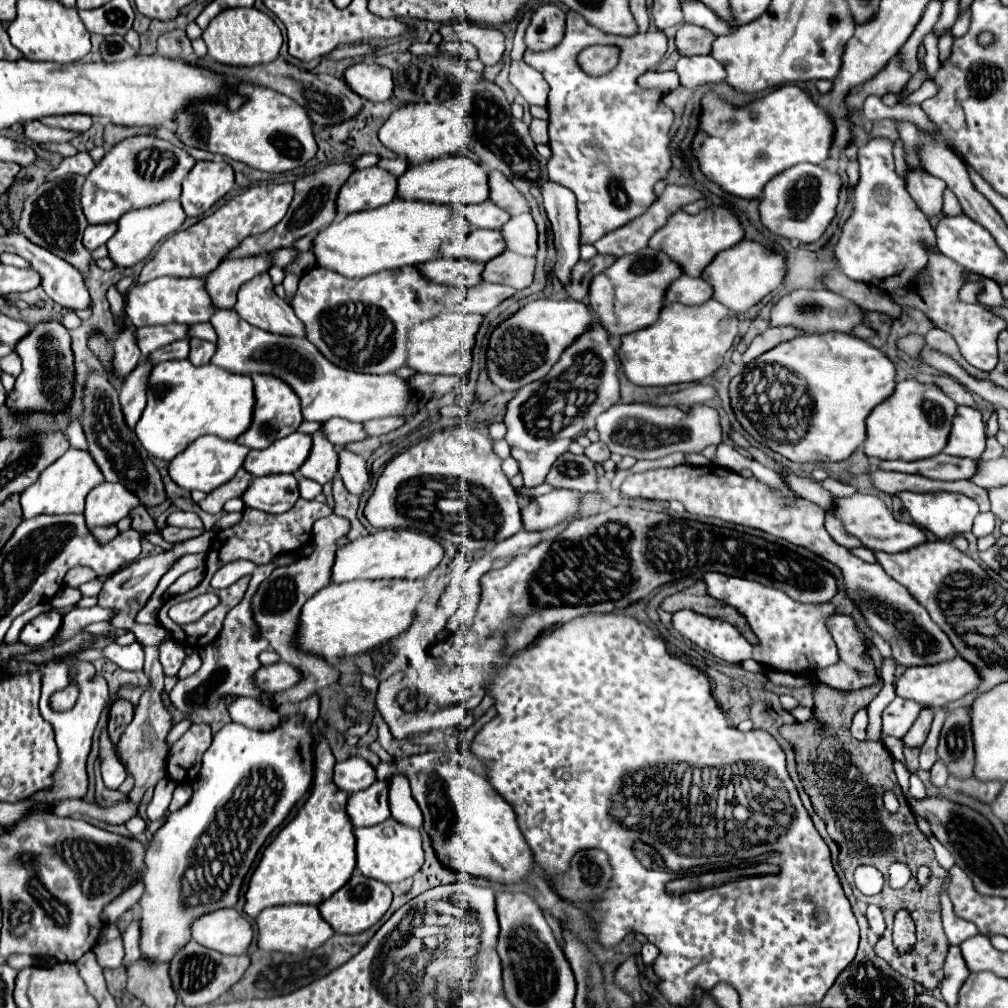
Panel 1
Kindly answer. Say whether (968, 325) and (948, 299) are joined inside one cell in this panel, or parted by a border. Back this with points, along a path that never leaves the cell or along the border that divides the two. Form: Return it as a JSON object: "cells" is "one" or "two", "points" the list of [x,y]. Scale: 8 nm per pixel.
{"cells":"one","points":[[954,320]]}

